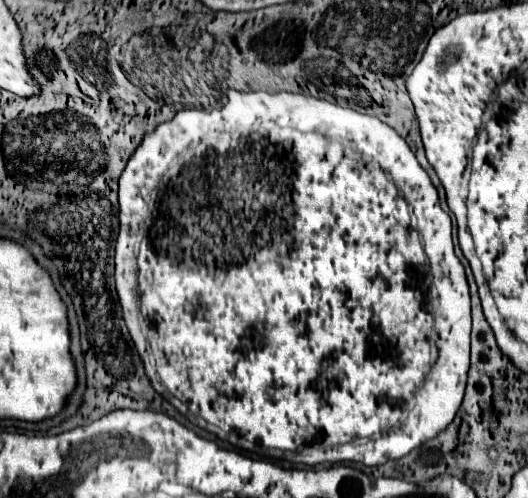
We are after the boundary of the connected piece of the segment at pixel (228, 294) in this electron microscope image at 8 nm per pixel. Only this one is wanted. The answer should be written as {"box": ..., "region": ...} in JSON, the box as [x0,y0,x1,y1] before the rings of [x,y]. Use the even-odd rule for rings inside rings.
{"box":[116,92,470,466],"region":[[[228,92],[228,104],[218,108],[218,110],[182,110],[178,112],[172,120],[160,124],[154,132],[146,134],[144,142],[136,148],[132,158],[128,160],[128,166],[124,168],[120,176],[120,232],[116,240],[116,284],[120,292],[120,304],[122,312],[130,330],[130,336],[140,352],[140,356],[146,362],[154,362],[154,368],[158,370],[158,376],[162,384],[168,388],[170,398],[174,406],[188,416],[188,420],[196,426],[202,426],[204,430],[212,430],[218,436],[226,438],[248,438],[250,442],[262,444],[266,448],[278,448],[278,450],[288,450],[292,454],[300,456],[302,464],[322,464],[322,462],[362,462],[366,466],[380,466],[388,460],[398,460],[406,456],[412,448],[420,446],[422,442],[434,438],[440,430],[444,430],[456,416],[462,398],[464,398],[464,388],[466,388],[466,376],[470,368],[470,292],[468,292],[468,282],[464,274],[462,262],[454,254],[452,246],[452,224],[448,214],[440,208],[438,202],[438,192],[434,184],[430,182],[428,174],[422,170],[418,164],[416,156],[408,148],[408,144],[398,136],[398,132],[384,122],[380,122],[374,116],[360,114],[350,108],[342,108],[338,104],[330,104],[326,100],[314,98],[314,96],[304,96],[304,94],[290,94],[290,92],[280,92],[280,94],[268,94],[268,92]],[[404,192],[412,192],[412,214],[410,214],[410,204],[404,198]],[[136,258],[138,258],[138,296],[136,296]],[[432,318],[434,318],[434,334],[436,334],[436,346],[438,354],[434,364],[430,358],[430,334],[432,334]]]}

